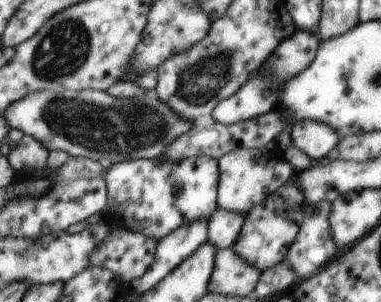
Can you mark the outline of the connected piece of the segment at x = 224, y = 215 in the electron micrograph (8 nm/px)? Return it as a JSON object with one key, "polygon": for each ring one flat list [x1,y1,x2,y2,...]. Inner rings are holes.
{"polygon":[[217,207,215,213,208,217,206,241,215,246,216,250,230,248,245,222,245,215]]}

